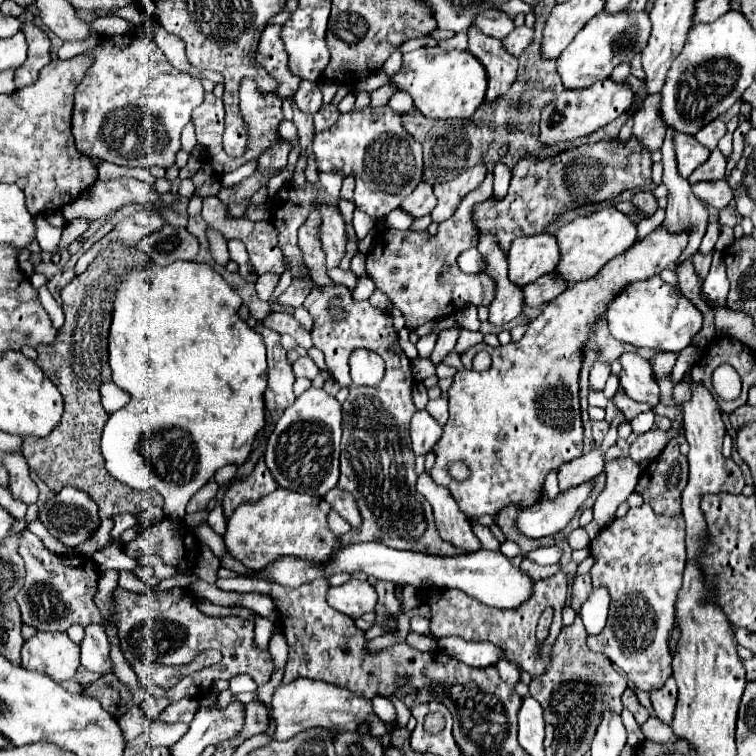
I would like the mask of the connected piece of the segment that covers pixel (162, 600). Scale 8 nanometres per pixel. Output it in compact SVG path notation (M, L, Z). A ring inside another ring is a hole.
M118 587L114 593L114 601L118 607L116 623L118 623L122 653L124 653L126 661L130 663L130 667L134 669L134 673L138 675L138 681L142 685L150 683L150 673L154 667L190 663L198 651L208 649L208 647L222 651L222 655L224 655L224 679L230 679L232 675L238 675L238 673L248 673L256 683L268 683L270 673L272 673L272 661L262 659L262 653L258 653L258 649L254 645L254 623L252 621L246 621L240 617L204 615L196 607L194 597L182 587L174 587L170 591L160 591L160 593L152 593L152 595L138 595L138 593L130 593L130 591L124 591L122 587Z

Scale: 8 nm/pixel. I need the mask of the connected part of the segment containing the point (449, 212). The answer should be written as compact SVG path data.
M478 163L478 165L474 165L474 169L468 169L466 173L458 175L456 179L436 185L434 187L434 193L438 197L438 205L432 211L432 221L440 223L440 221L452 217L454 215L454 209L460 205L462 197L466 193L470 193L472 189L476 189L484 181L486 171L488 171L486 165L484 163Z

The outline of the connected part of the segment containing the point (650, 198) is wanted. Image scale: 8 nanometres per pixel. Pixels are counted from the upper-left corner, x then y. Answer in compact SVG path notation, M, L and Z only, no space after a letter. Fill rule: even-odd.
M636 191L634 197L632 197L632 203L644 211L646 215L654 215L656 209L658 209L658 203L656 203L656 197L650 193L650 191Z

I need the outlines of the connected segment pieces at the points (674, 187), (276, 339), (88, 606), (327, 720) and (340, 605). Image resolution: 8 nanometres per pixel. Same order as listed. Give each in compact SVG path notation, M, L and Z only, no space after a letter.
M666 129L666 137L664 137L664 145L662 145L662 163L664 163L664 179L662 183L668 187L668 207L666 207L666 219L664 219L664 225L670 229L670 231L682 231L682 229L692 229L690 233L690 241L688 241L688 247L684 249L682 257L678 259L678 263L690 259L696 251L698 251L698 245L706 233L706 225L708 225L708 209L702 201L698 201L698 197L694 197L692 189L690 189L690 183L688 179L680 177L678 173L678 163L676 163L676 157L674 157L674 129Z
M258 325L256 331L264 337L268 347L268 389L264 395L266 411L272 409L286 409L294 403L296 395L292 391L294 371L286 359L286 351L280 347L280 335L272 329Z
M30 531L18 533L18 553L26 561L26 581L16 597L24 623L38 627L38 631L66 631L74 623L82 627L90 621L100 623L100 613L94 605L100 571L92 559L82 555L54 555Z
M298 679L292 683L282 683L280 687L276 687L274 697L272 697L272 717L274 717L278 741L292 739L296 733L310 729L310 727L354 731L364 721L368 721L370 733L374 737L380 737L386 733L384 723L372 711L370 699L362 699L362 697L350 693L348 689L342 689L338 685L330 685L326 681Z
M348 581L340 587L330 587L326 601L332 609L358 619L376 609L376 589L368 581Z

